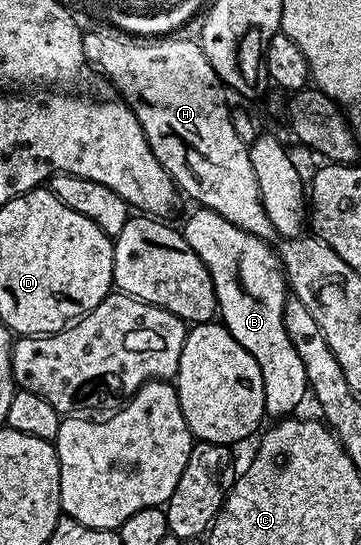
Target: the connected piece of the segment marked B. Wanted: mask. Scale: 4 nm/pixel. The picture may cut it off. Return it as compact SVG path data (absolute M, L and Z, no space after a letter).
M202 206L193 210L181 231L209 270L220 321L261 366L264 413L275 420L290 417L308 397L309 389L305 364L285 330L284 306L289 286L278 253L268 241L233 226L216 211Z

